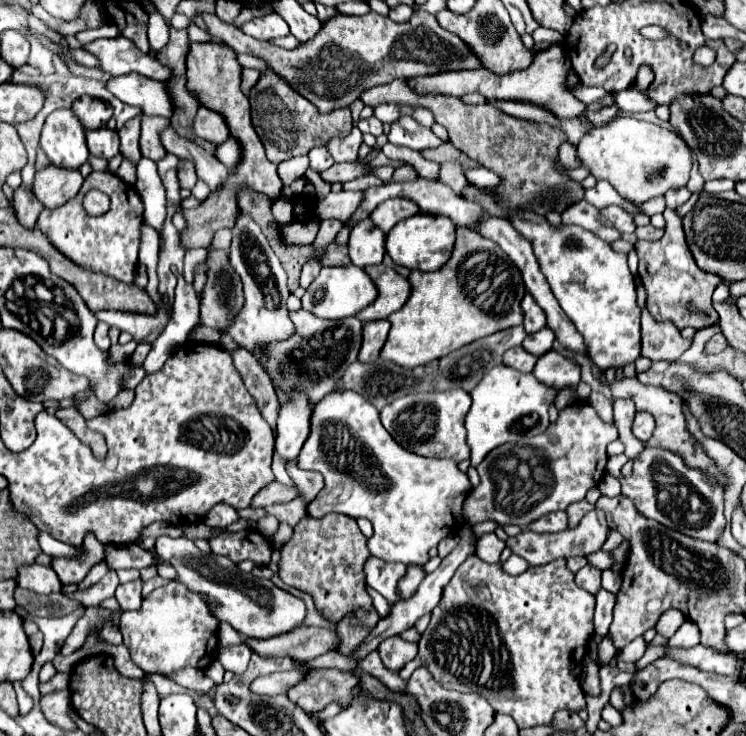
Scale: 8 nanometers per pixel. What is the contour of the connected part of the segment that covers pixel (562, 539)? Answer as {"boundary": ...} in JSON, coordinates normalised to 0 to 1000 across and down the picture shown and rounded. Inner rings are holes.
{"boundary":[[[792,693],[782,701],[782,707],[776,709],[776,715],[771,717],[760,717],[755,723],[747,723],[747,726],[717,726],[712,720],[701,720],[698,726],[693,726],[690,731],[682,731],[680,734],[680,742],[685,745],[688,753],[704,758],[709,764],[709,769],[728,769],[728,766],[736,766],[741,761],[749,761],[749,758],[765,758],[765,755],[787,755],[787,753],[795,753],[800,750],[811,731],[814,731],[814,712],[808,707],[803,707],[800,696]]]}

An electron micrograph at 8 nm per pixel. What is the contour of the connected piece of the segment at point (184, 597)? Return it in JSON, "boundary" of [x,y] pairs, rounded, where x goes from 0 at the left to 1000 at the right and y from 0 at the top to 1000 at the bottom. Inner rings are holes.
{"boundary":[[[235,788],[194,810],[186,829],[162,832],[160,853],[165,859],[165,875],[176,886],[176,897],[194,916],[232,916],[248,905],[272,910],[291,897],[294,842],[269,807],[256,804],[248,793]]]}

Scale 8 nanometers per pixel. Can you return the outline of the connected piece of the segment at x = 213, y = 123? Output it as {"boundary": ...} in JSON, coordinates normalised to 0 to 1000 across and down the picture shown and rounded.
{"boundary":[[[269,144],[261,158],[261,182],[286,196],[302,193],[307,188],[307,171],[302,166],[302,158]]]}

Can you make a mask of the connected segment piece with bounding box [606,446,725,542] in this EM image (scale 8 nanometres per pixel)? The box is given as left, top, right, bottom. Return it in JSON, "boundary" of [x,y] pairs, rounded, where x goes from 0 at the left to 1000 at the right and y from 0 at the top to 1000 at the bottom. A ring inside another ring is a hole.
{"boundary":[[[865,606],[859,617],[849,625],[849,644],[846,649],[832,644],[832,636],[842,622],[836,617],[818,620],[818,632],[812,644],[832,651],[832,671],[846,677],[857,698],[881,707],[894,717],[905,717],[918,728],[961,736],[972,720],[972,701],[969,701],[969,671],[972,663],[945,639],[924,636],[902,611],[891,609],[873,609]]]}

